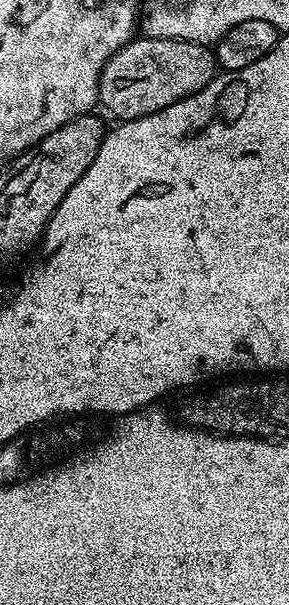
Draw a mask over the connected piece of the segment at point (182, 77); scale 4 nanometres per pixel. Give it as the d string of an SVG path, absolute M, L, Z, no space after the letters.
M140 35L123 45L106 63L100 76L99 104L113 113L117 122L133 121L162 111L170 103L185 101L217 75L216 55L209 46Z

